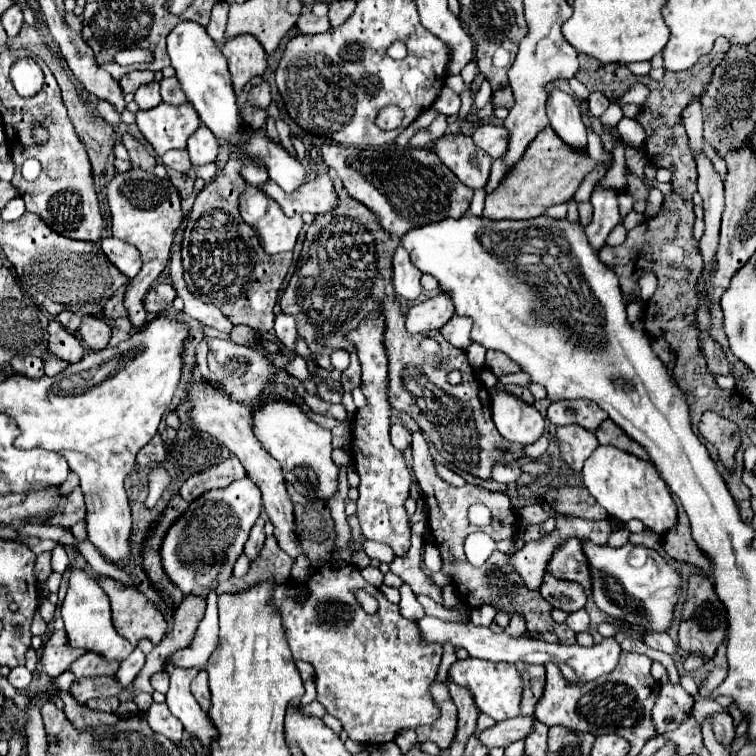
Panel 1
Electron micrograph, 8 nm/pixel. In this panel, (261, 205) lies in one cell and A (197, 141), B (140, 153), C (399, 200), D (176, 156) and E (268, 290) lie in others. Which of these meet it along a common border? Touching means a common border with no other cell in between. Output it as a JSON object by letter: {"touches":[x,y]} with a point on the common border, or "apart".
{"A":"apart","B":"apart","C":"apart","D":"apart","E":{"touches":[253,228]}}

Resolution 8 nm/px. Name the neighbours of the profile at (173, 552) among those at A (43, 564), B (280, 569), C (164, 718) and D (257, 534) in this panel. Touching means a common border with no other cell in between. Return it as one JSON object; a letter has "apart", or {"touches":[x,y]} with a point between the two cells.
{"A":"apart","B":{"touches":[225,580]},"C":"apart","D":{"touches":[248,534]}}

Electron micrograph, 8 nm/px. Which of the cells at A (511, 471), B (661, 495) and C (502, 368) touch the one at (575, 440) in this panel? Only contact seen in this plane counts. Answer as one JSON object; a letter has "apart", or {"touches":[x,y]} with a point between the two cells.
{"A":"apart","B":{"touches":[587,458]},"C":"apart"}

